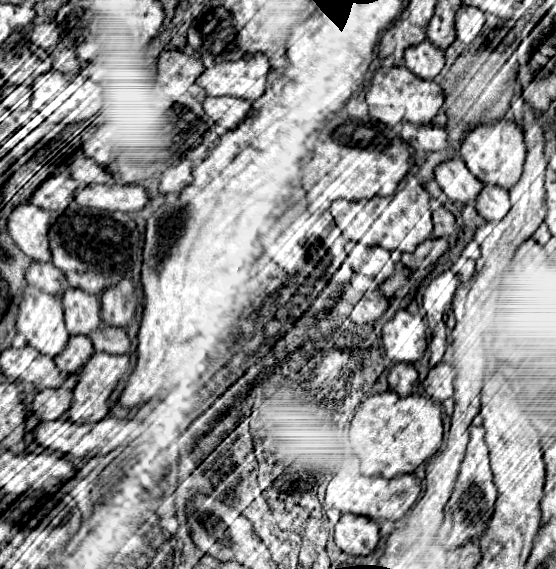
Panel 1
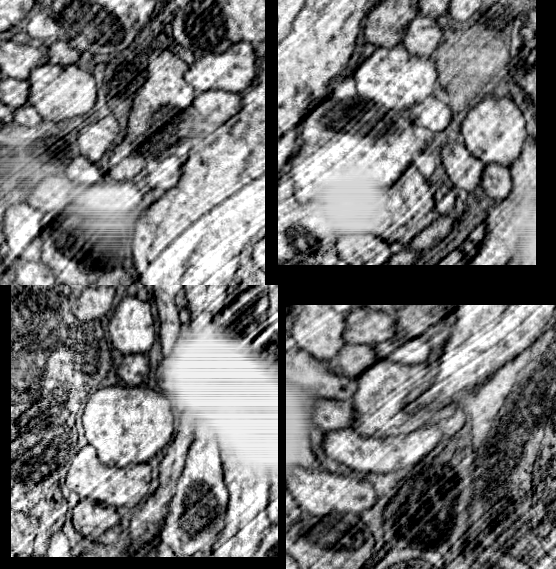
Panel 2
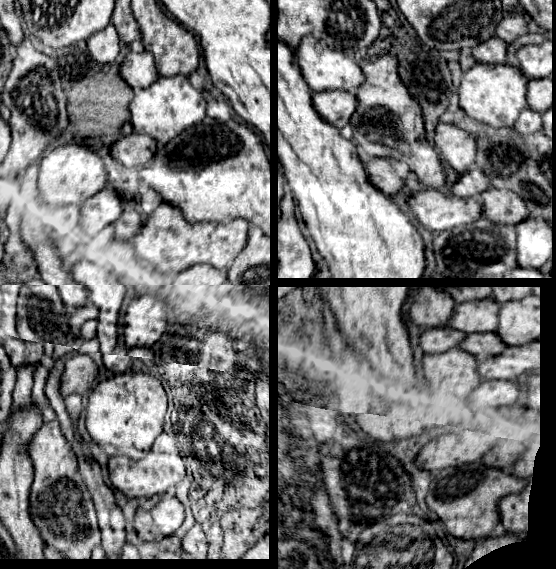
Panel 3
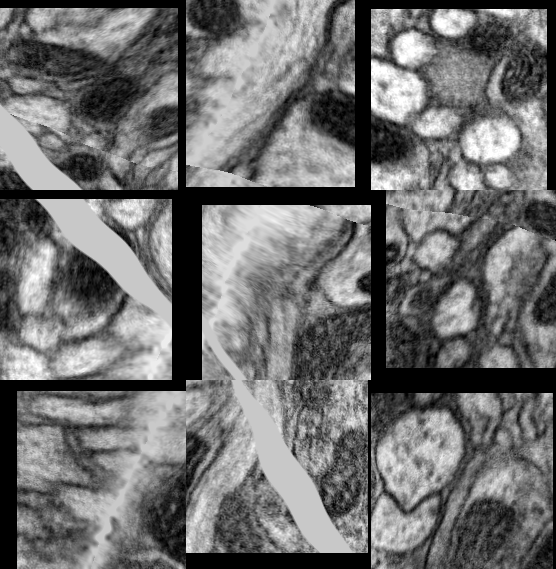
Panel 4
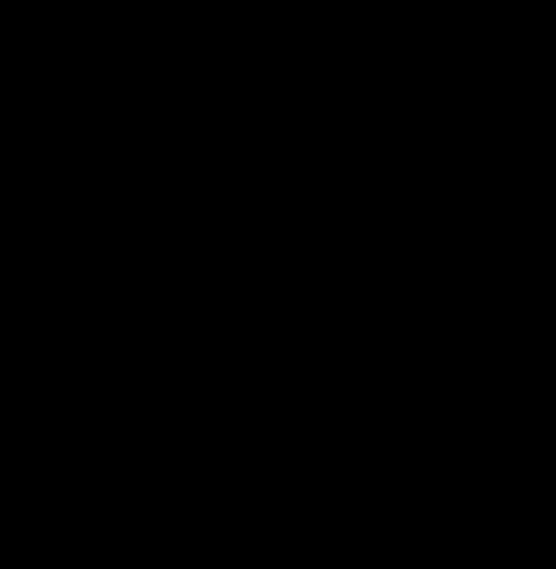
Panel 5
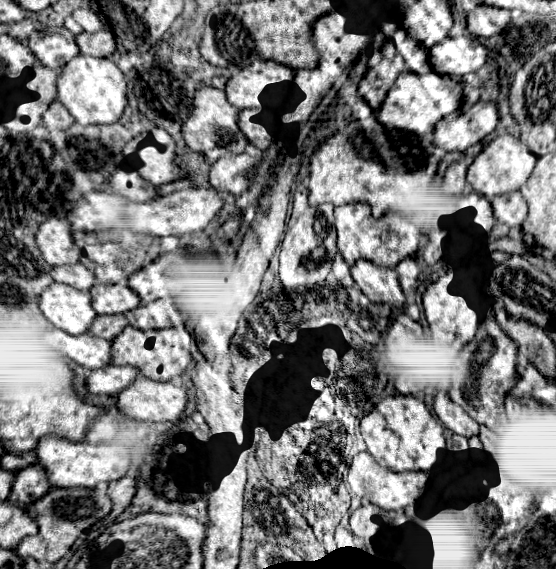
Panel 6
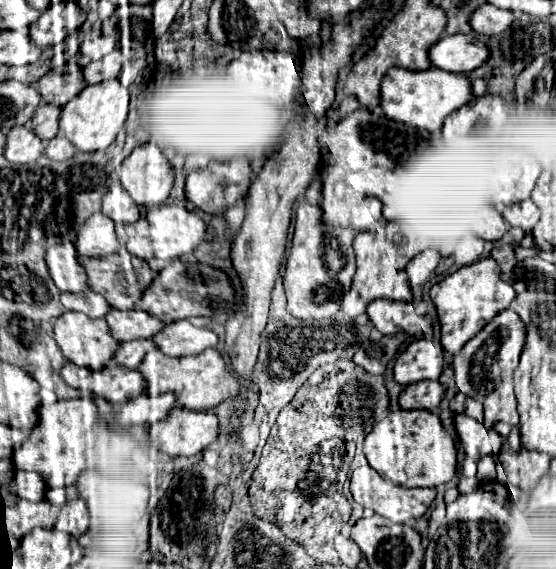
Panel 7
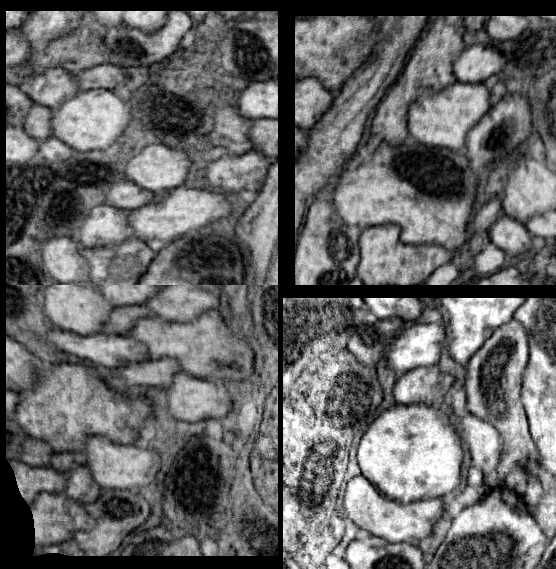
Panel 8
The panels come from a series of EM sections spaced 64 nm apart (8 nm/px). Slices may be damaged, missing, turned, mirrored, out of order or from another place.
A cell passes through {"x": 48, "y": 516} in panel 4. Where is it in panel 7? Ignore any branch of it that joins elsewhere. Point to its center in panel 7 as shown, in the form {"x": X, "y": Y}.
{"x": 75, "y": 518}

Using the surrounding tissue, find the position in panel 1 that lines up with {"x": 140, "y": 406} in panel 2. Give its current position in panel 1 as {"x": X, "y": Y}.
{"x": 411, "y": 414}

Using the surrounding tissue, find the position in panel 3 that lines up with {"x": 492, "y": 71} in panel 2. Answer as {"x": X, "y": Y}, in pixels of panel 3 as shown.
{"x": 77, "y": 115}

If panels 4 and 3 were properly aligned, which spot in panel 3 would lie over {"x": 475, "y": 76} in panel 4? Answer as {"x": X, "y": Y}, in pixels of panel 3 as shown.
{"x": 83, "y": 107}

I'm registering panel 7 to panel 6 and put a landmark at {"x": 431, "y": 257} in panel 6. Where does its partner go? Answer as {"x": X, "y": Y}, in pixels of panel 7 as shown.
{"x": 441, "y": 256}

